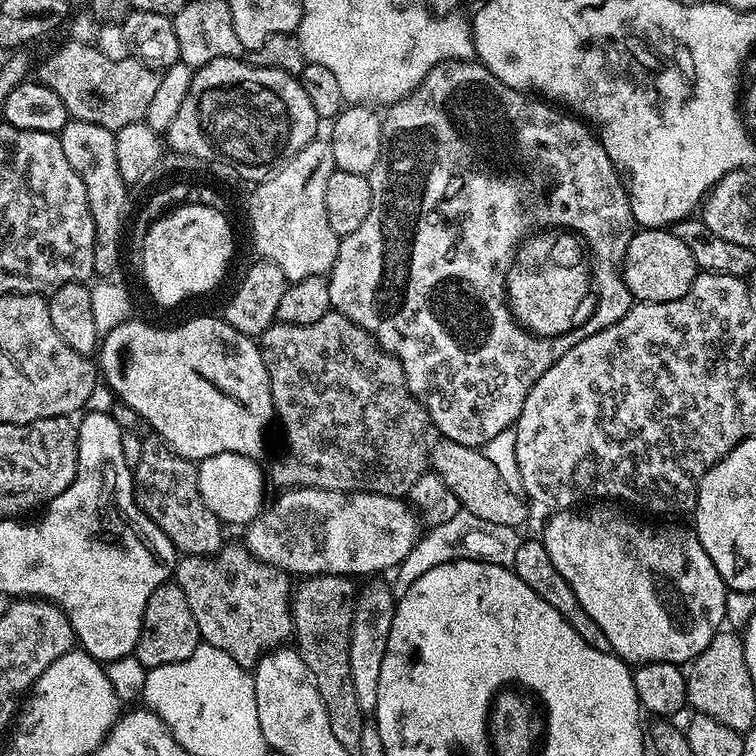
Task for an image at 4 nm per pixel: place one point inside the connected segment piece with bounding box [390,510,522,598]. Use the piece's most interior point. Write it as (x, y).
(466, 537)

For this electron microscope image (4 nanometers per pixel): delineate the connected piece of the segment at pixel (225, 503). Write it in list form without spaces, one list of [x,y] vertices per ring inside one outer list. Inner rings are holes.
[[[233,452],[214,454],[210,458],[206,458],[196,464],[198,494],[202,498],[204,505],[225,525],[240,524],[239,526],[247,526],[255,516],[259,516],[264,511],[266,507],[266,499],[264,500],[264,480],[266,484],[266,472],[265,469],[263,472],[256,464],[259,463],[253,457],[234,454]]]

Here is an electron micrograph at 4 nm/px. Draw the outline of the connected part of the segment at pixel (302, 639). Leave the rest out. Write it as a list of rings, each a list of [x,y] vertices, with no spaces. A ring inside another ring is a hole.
[[[310,576],[295,585],[292,597],[294,647],[310,670],[330,714],[334,738],[349,750],[362,742],[366,714],[358,706],[354,682],[350,678],[350,630],[358,595],[357,581],[346,576]]]

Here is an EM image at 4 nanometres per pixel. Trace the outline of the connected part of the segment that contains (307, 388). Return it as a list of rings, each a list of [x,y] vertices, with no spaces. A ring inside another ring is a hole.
[[[330,311],[318,322],[309,324],[282,324],[275,323],[265,330],[258,338],[262,362],[266,362],[266,370],[270,378],[270,390],[272,391],[272,404],[276,407],[278,424],[284,427],[284,440],[288,443],[288,453],[281,460],[276,460],[270,468],[270,480],[277,484],[277,489],[289,488],[321,488],[322,490],[338,490],[339,492],[377,492],[387,496],[407,497],[408,491],[422,478],[430,468],[430,421],[428,411],[425,410],[416,395],[408,389],[406,374],[398,362],[390,353],[381,348],[376,340],[362,326],[350,322],[341,312]]]

